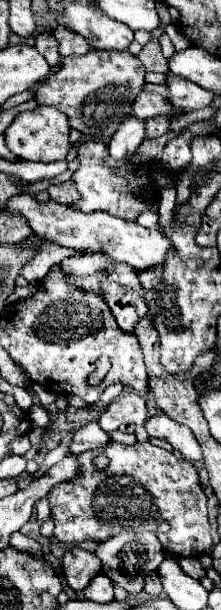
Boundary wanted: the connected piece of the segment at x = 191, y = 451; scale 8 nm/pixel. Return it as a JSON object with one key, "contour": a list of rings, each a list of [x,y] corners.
{"contour":[[[159,413],[147,419],[147,433],[149,437],[157,437],[167,441],[173,449],[181,451],[181,455],[187,461],[199,461],[201,459],[201,447],[199,443],[193,439],[193,433],[189,431],[189,427],[179,425],[177,421],[173,421],[171,417]]]}

